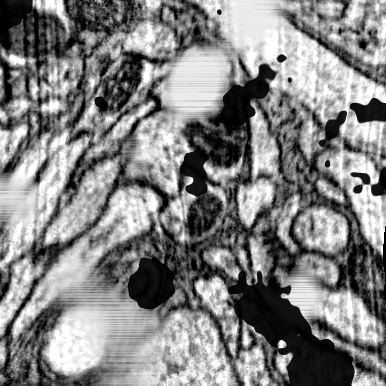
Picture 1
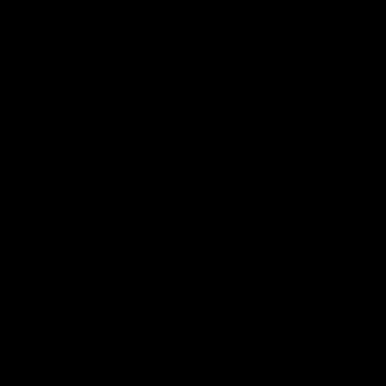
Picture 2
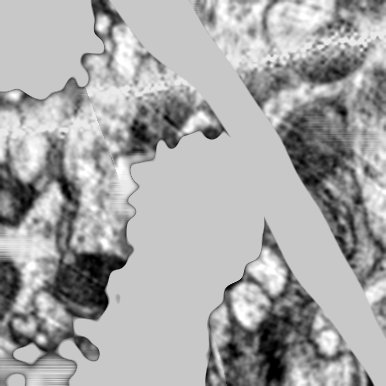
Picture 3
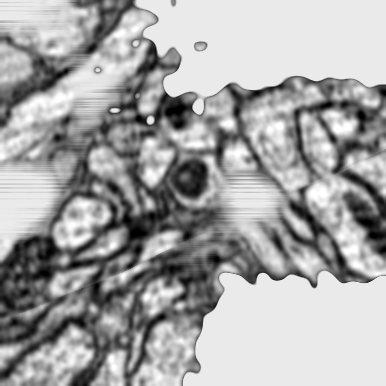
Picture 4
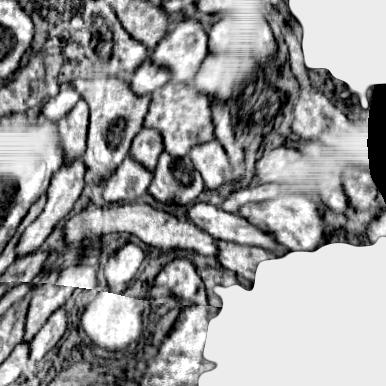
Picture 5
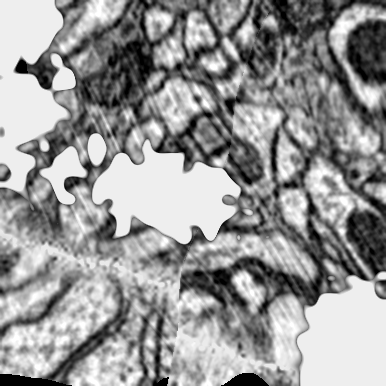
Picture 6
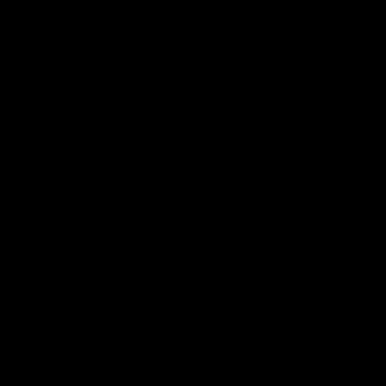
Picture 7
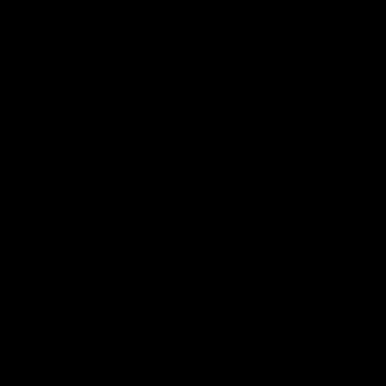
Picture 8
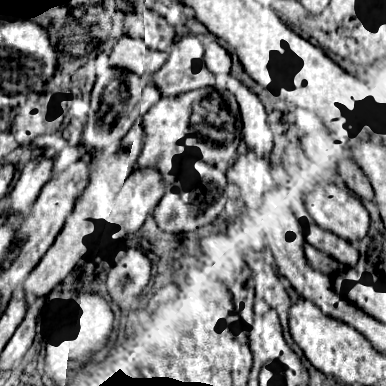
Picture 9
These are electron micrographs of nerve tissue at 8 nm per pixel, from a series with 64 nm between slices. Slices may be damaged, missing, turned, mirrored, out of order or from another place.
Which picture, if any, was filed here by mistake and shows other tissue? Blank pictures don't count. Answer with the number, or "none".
3

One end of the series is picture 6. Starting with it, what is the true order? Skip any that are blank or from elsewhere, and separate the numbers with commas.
6, 5, 4, 9, 1

